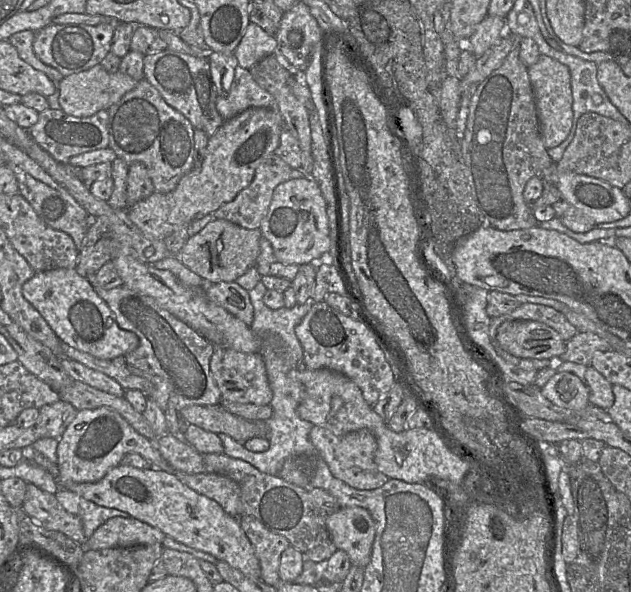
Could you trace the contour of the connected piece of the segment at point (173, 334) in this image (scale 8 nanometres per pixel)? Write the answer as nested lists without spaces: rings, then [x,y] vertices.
[[[95,274],[85,277],[90,281],[97,295],[113,312],[118,326],[135,333],[139,339],[138,347],[124,356],[125,363],[165,380],[171,387],[173,403],[178,414],[183,408],[189,406],[220,403],[221,393],[209,367],[215,350],[212,343],[160,307],[154,298],[123,285],[106,290],[97,284]]]

